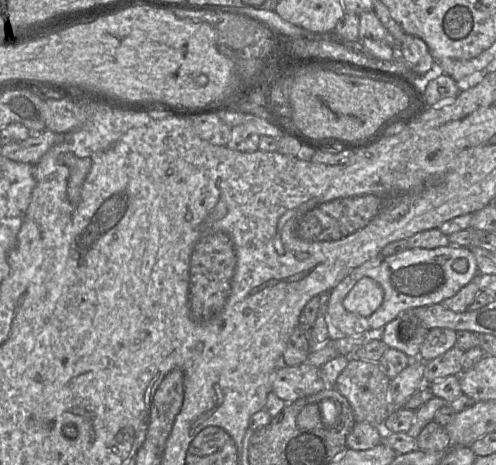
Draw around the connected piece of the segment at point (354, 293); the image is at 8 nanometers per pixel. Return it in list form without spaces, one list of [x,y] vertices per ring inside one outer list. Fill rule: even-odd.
[[[362,278],[347,294],[343,305],[349,312],[371,316],[382,305],[384,290],[372,278]]]

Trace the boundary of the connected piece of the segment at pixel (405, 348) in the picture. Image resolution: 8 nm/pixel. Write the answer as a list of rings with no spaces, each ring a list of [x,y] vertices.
[[[405,309],[400,314],[384,326],[378,336],[388,348],[394,348],[405,353],[412,360],[419,357],[420,348],[429,332],[424,327],[420,319],[415,315],[414,309]]]

